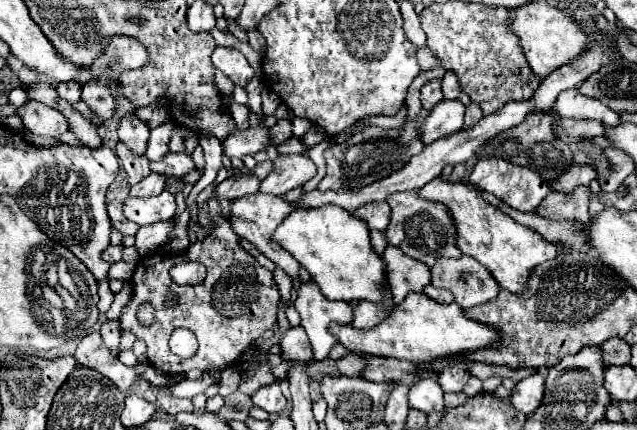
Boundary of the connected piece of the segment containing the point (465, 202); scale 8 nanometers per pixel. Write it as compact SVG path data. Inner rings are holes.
M433 178L429 184L425 184L419 190L419 196L429 202L443 204L455 224L457 230L457 248L463 254L469 254L477 262L481 262L497 280L497 284L509 292L521 292L525 288L525 280L529 278L529 272L545 262L553 260L557 256L557 246L547 242L539 232L517 224L511 216L503 214L497 206L489 204L477 190L473 190L467 182L451 182Z

